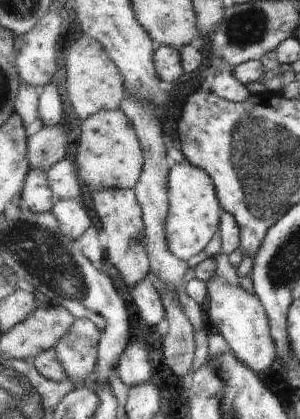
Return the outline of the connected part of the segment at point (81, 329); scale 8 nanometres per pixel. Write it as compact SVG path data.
M77 318L70 332L56 346L70 380L90 382L98 368L99 326L89 318Z

